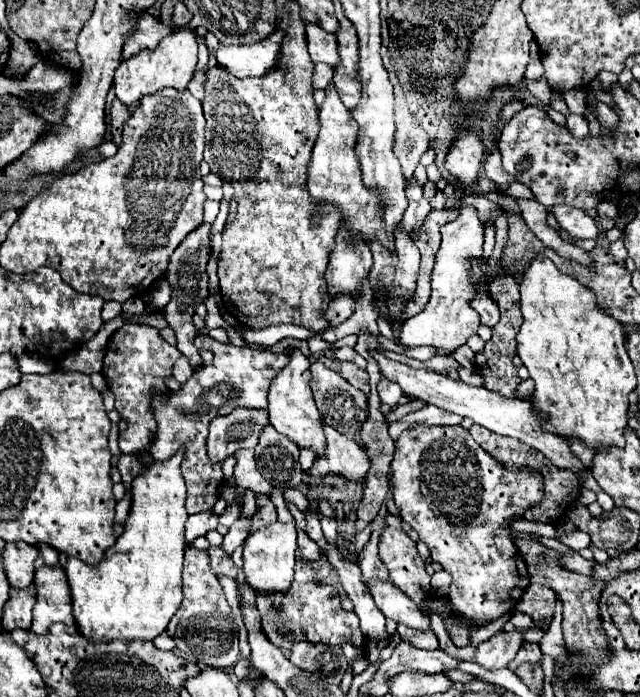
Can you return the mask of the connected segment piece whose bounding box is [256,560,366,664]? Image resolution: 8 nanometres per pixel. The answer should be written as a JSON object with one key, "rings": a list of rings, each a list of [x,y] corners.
{"rings":[[[298,560],[296,562],[296,574],[290,590],[280,598],[256,598],[258,612],[262,616],[262,630],[268,636],[268,640],[282,650],[290,650],[294,642],[302,642],[304,638],[308,642],[328,642],[328,644],[340,644],[348,664],[366,658],[364,652],[364,638],[358,628],[358,618],[354,612],[346,612],[340,606],[338,590],[334,586],[320,586],[316,580],[316,572],[310,564]]]}

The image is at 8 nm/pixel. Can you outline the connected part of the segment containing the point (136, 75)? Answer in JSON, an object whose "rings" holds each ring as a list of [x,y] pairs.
{"rings":[[[182,2],[174,6],[172,14],[172,28],[166,38],[160,40],[160,46],[156,50],[142,50],[140,54],[134,54],[128,60],[122,60],[122,64],[116,68],[114,74],[114,88],[116,98],[124,102],[126,106],[138,104],[138,100],[146,94],[154,94],[166,86],[172,86],[176,90],[184,90],[194,74],[194,66],[198,62],[198,44],[196,44],[196,30],[190,28],[192,12],[184,8]]]}

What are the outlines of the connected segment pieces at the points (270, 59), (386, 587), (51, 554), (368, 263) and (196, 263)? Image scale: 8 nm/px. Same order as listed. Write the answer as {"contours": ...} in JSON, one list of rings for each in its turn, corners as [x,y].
{"contours":[[[[272,32],[270,38],[248,46],[222,46],[218,48],[216,60],[220,66],[228,68],[238,78],[246,76],[262,76],[276,64],[278,46],[280,46],[280,32]]],[[[374,578],[370,582],[370,594],[386,618],[398,624],[406,624],[414,630],[432,630],[430,618],[426,614],[420,614],[420,610],[416,610],[416,604],[392,582],[380,582]]],[[[42,544],[40,546],[40,554],[38,554],[34,566],[36,568],[40,568],[40,566],[58,566],[58,552],[52,550],[52,546]]],[[[340,226],[336,234],[336,248],[330,254],[330,264],[326,270],[326,282],[330,300],[334,300],[342,290],[356,296],[360,292],[362,280],[368,278],[368,272],[372,268],[372,254],[368,244],[348,246],[346,244],[348,232],[344,226]]],[[[202,224],[192,234],[188,234],[188,238],[184,238],[184,242],[180,242],[180,246],[176,248],[176,254],[172,254],[172,258],[170,258],[170,266],[166,272],[168,282],[172,286],[172,300],[164,308],[164,314],[166,314],[170,328],[174,328],[174,332],[176,332],[176,338],[178,338],[176,348],[188,358],[188,362],[194,370],[202,368],[202,358],[200,358],[198,348],[194,346],[196,328],[192,324],[192,314],[194,314],[194,308],[200,302],[204,302],[204,298],[208,296],[208,274],[206,274],[206,266],[204,266],[204,252],[210,250],[208,244],[210,242],[204,238],[204,224]]]]}

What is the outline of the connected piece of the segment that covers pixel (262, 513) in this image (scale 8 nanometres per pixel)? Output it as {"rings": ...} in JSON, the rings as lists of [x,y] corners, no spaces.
{"rings":[[[264,494],[264,496],[256,496],[256,514],[252,516],[252,524],[250,524],[250,532],[256,532],[260,530],[262,526],[268,526],[276,522],[276,506],[272,504],[270,496]]]}

